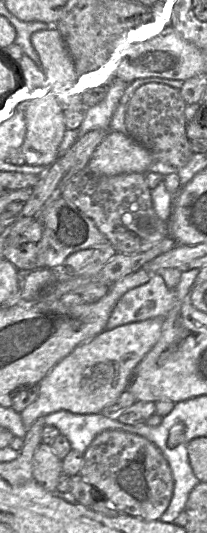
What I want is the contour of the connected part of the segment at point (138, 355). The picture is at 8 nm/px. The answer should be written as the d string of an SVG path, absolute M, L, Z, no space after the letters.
M151 318L105 329L94 338L75 347L39 382L37 399L22 411L28 430L42 416L60 410L75 414L96 414L114 403L126 390L132 371L161 336L163 318Z

